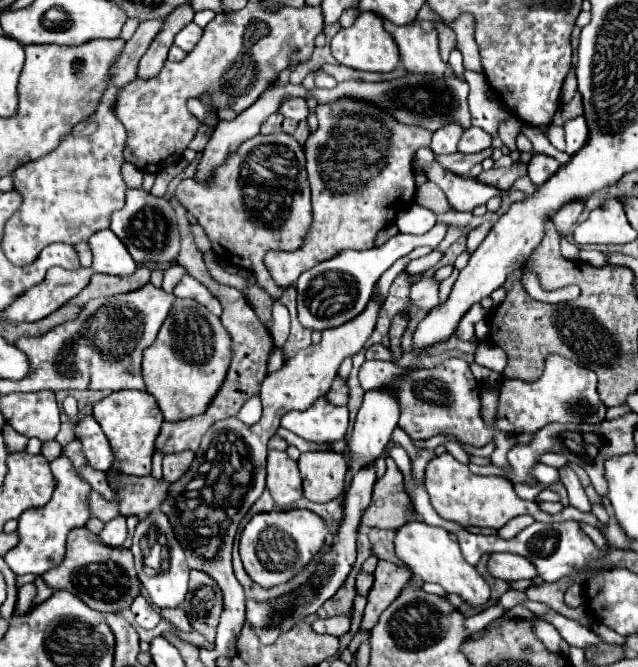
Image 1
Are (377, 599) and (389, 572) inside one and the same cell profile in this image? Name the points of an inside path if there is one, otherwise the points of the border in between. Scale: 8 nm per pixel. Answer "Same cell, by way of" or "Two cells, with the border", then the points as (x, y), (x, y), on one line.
Same cell, by way of (380, 585)

